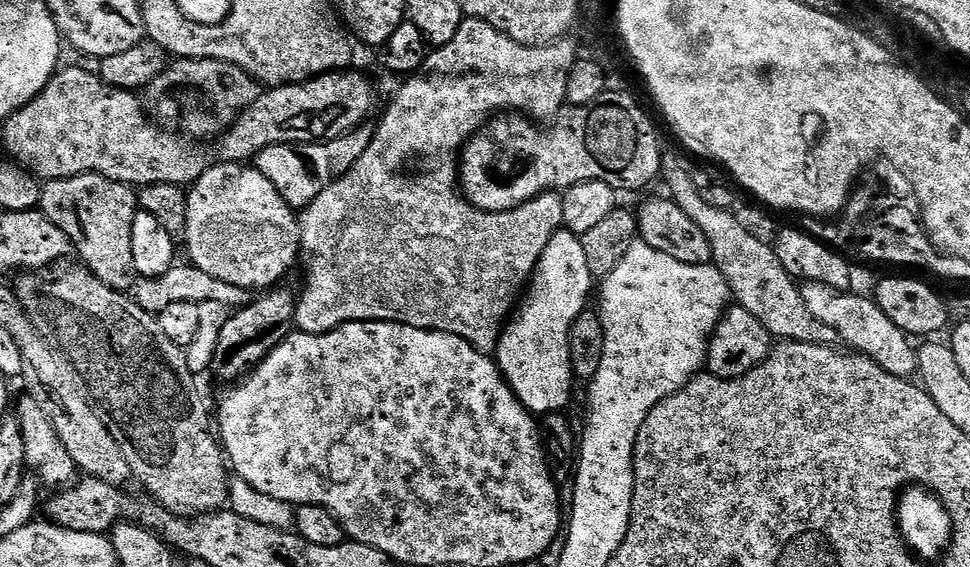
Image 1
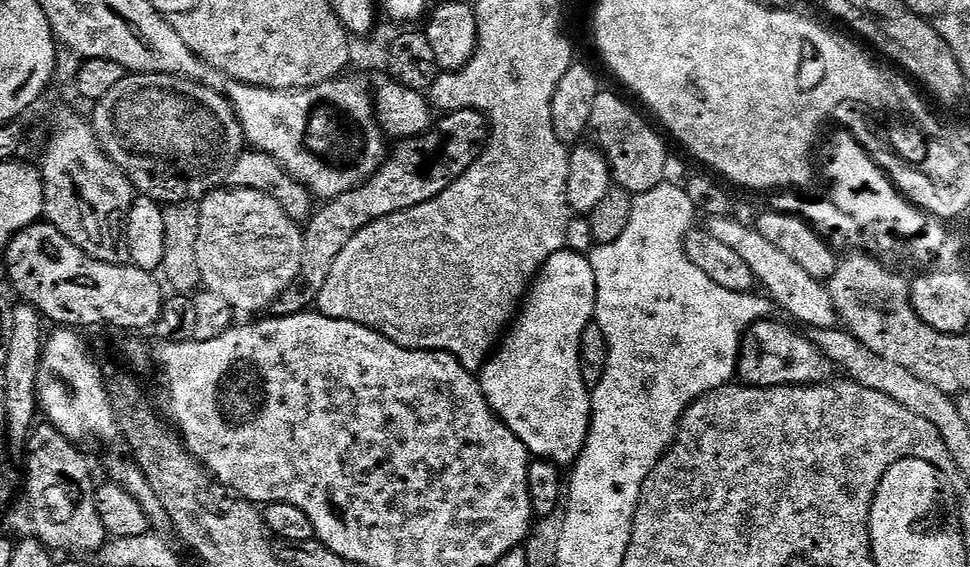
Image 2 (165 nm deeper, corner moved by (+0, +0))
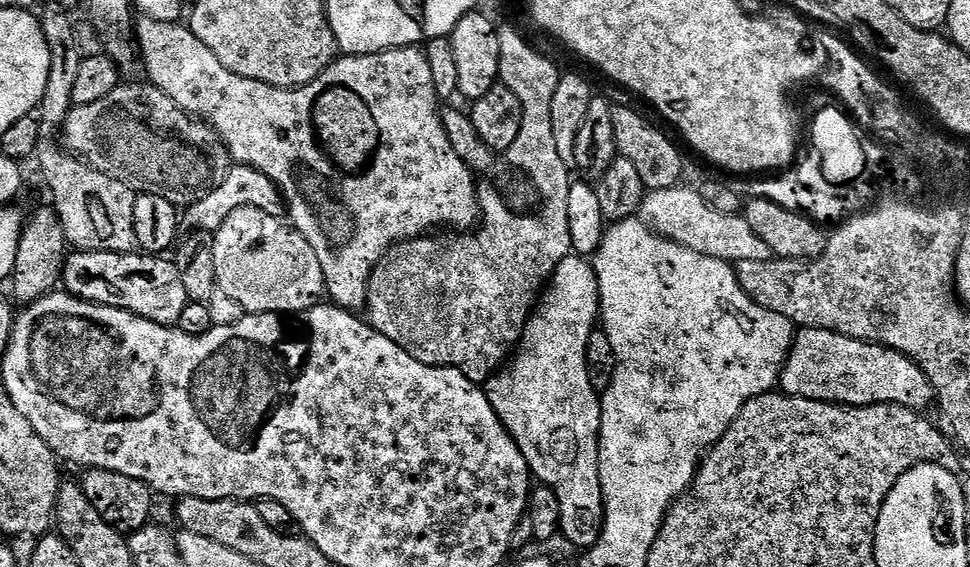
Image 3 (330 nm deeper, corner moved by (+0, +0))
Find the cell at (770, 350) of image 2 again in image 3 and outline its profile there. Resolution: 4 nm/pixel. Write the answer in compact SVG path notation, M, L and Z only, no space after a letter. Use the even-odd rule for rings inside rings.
M800 328L780 370L778 388L783 395L810 398L827 404L861 408L871 404L897 404L921 410L933 407L936 391L926 374L898 350L871 344L825 328Z

